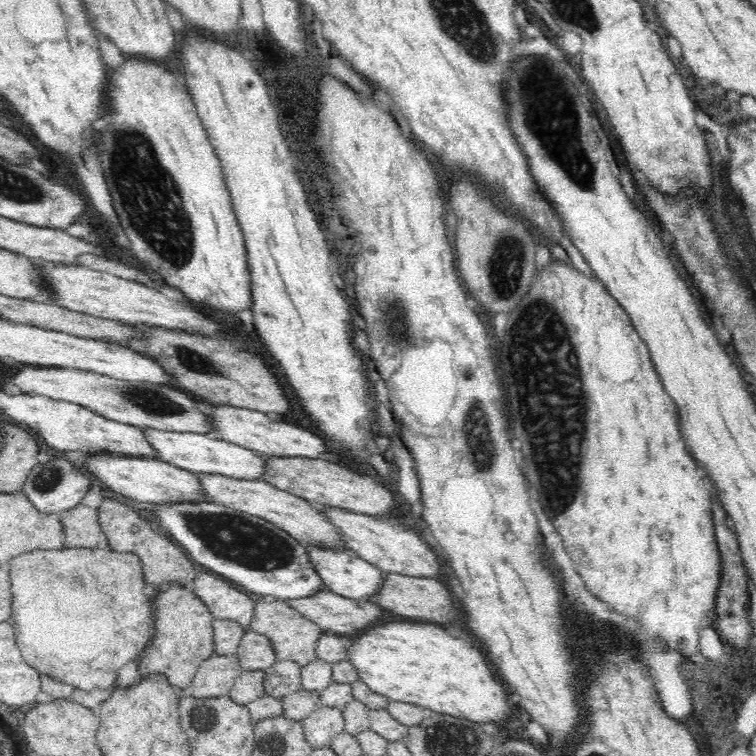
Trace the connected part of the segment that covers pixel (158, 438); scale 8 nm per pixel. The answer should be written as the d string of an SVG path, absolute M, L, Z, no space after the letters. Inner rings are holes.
M143 427L142 431L148 444L158 451L158 458L161 461L193 473L222 474L238 480L262 480L266 472L265 456L239 444L192 432L172 432Z

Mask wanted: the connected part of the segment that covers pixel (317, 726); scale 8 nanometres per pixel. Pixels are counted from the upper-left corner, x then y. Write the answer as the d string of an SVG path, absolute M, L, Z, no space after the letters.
M318 706L300 721L310 747L329 747L331 740L344 733L344 717L341 709Z

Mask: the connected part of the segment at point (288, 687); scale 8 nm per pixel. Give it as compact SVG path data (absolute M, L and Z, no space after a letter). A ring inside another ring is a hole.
M277 661L276 664L263 669L266 673L263 684L265 694L281 698L302 690L302 667L294 661Z

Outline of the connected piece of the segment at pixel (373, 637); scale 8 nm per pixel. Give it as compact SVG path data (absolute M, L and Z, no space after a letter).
M380 621L360 634L352 637L352 646L346 652L346 658L359 672L360 680L364 681L374 692L387 696L389 700L407 702L433 712L448 714L456 718L464 718L478 723L494 723L498 726L506 724L512 716L508 706L508 698L496 678L493 670L488 668L488 662L480 650L452 638L446 630L428 622L384 622Z

